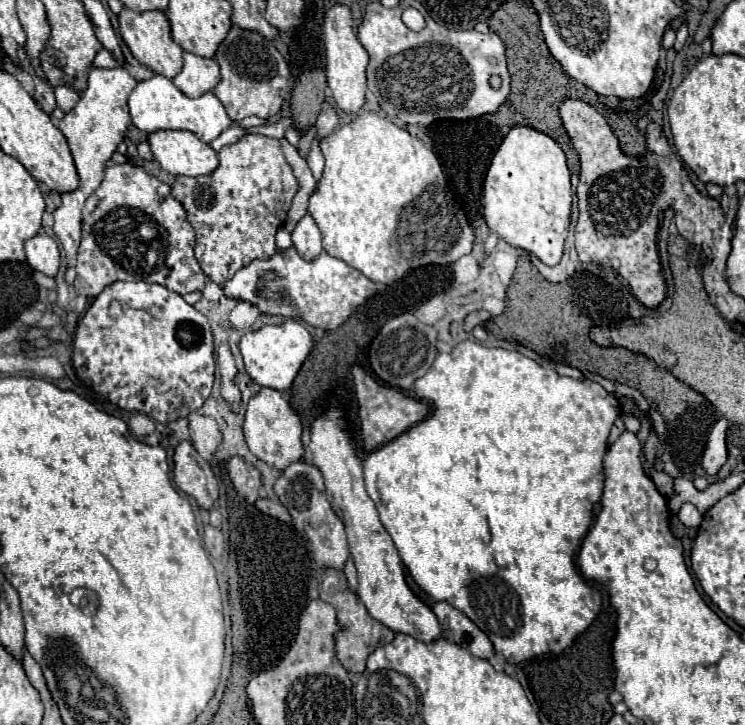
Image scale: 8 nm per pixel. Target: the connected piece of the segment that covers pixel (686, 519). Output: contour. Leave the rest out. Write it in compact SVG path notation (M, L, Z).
M683 504L677 516L679 516L679 520L681 520L687 528L699 528L701 518L703 518L703 514L701 514L693 504Z

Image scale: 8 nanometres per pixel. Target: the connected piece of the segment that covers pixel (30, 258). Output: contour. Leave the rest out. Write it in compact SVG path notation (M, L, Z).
M35 234L33 238L25 240L25 254L27 254L27 262L47 274L47 276L57 276L59 270L59 248L57 242L47 236L47 234Z

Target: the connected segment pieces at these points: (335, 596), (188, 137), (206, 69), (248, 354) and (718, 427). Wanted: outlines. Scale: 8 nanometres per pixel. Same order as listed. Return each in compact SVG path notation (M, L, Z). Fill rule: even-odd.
M327 568L323 572L323 582L321 582L319 592L321 592L321 600L331 604L337 610L337 622L339 622L341 630L335 632L335 652L337 652L339 662L349 672L359 672L361 674L365 670L365 660L367 660L369 652L375 650L377 646L389 644L395 638L395 632L391 632L387 626L383 626L377 620L375 620L375 626L373 626L373 618L369 616L363 602L353 592L347 590L347 580L345 580L345 574L341 570ZM339 582L341 582L341 590L339 590Z
M157 130L149 134L149 148L163 170L173 176L211 174L217 164L217 152L187 130Z
M183 52L183 68L173 78L173 84L187 96L197 98L203 92L209 92L219 82L219 66L213 58L195 56L191 52Z
M287 320L281 326L263 326L255 332L247 332L239 342L239 350L245 360L245 370L251 380L263 388L273 388L279 392L287 392L291 388L303 360L311 352L311 346L311 334L297 320Z
M721 418L713 426L713 434L709 440L709 450L705 450L703 456L703 468L707 474L717 474L719 468L727 462L727 442L725 442L725 432L727 432L727 420Z

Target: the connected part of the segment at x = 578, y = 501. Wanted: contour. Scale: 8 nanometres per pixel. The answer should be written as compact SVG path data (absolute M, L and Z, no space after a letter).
M463 340L451 352L441 352L425 376L413 384L415 398L427 400L431 412L421 422L407 428L395 440L369 452L363 460L365 488L375 502L385 530L391 534L403 564L407 566L413 580L435 600L449 602L461 610L473 624L477 624L493 642L495 652L503 654L511 664L535 658L539 654L563 652L573 640L587 630L601 610L601 594L591 586L575 566L575 554L593 522L593 506L603 494L603 466L601 460L607 452L607 436L621 414L621 402L609 394L603 386L591 380L575 380L561 376L551 368L539 366L535 360L503 348L485 348L479 342Z

